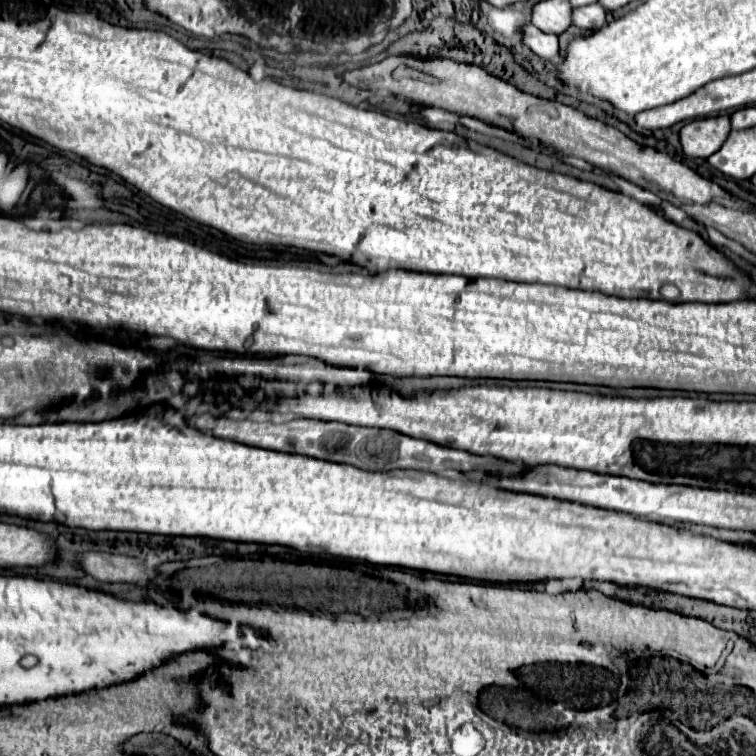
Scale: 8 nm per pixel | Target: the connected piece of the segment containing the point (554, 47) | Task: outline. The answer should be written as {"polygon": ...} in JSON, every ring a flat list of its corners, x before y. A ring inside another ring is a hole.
{"polygon":[[532,24,524,26,524,44,532,52,536,52,540,58,546,58,546,60,556,60,558,58,558,36,556,34,546,34]]}

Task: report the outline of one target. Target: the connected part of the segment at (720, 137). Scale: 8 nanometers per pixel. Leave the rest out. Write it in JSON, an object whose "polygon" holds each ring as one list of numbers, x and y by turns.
{"polygon":[[730,114,718,118,704,118,686,124,680,130,682,150,690,158,708,158,726,142,730,134]]}

